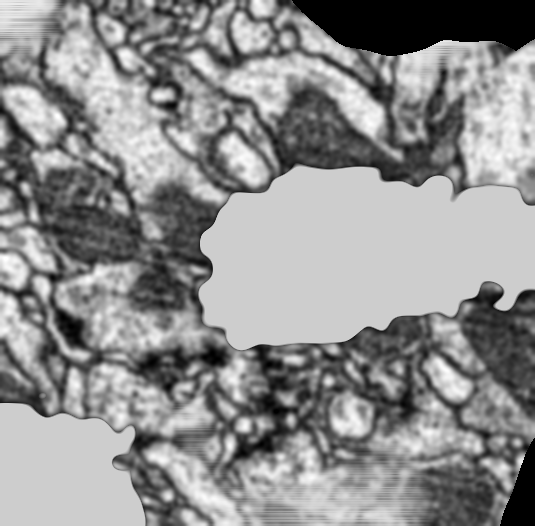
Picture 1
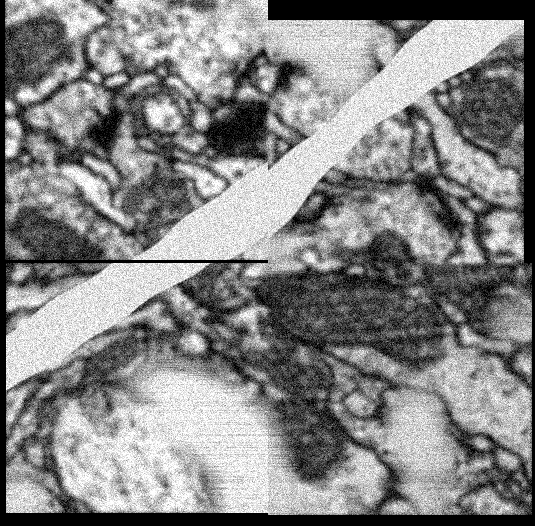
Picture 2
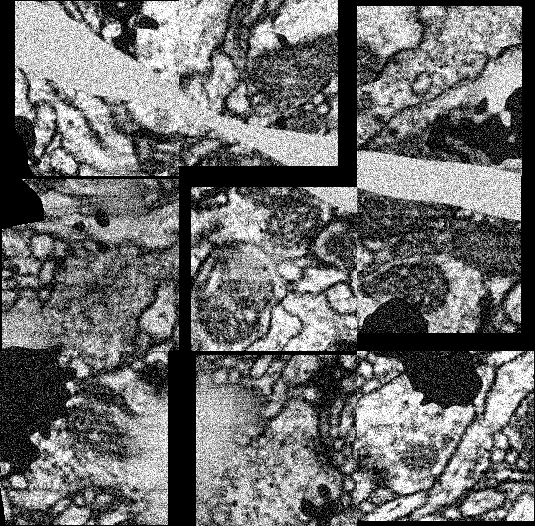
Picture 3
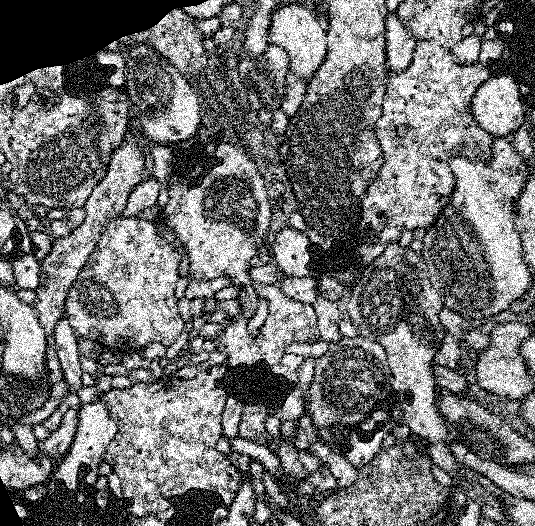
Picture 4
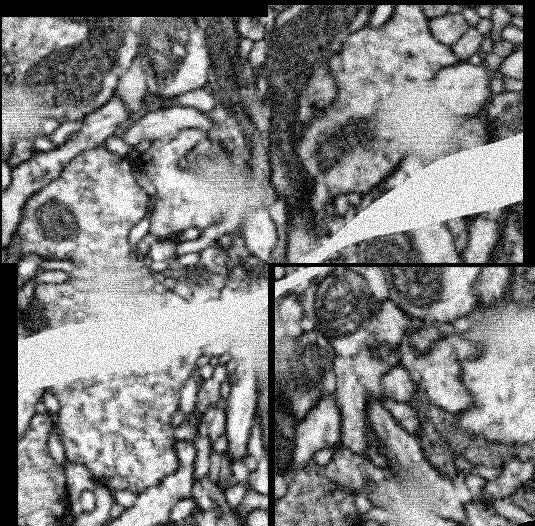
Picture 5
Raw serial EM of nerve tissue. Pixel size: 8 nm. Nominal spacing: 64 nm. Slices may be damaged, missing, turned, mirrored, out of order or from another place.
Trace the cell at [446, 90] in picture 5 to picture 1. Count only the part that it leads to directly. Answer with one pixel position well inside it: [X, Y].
[249, 37]

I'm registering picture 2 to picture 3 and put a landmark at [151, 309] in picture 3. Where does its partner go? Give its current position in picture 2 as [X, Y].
[114, 222]

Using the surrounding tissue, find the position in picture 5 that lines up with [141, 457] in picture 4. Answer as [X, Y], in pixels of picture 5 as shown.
[87, 401]

